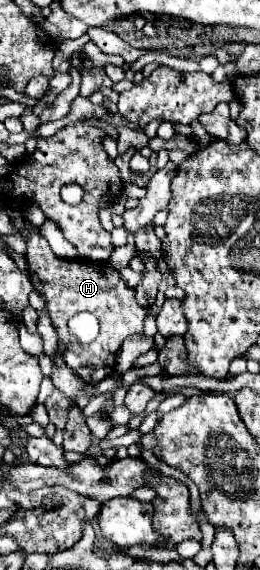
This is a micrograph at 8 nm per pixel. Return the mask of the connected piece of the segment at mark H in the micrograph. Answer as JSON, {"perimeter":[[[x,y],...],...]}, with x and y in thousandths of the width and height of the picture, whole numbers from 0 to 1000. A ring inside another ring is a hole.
{"perimeter":[[[108,391],[108,412],[100,412],[100,461],[108,479],[123,489],[131,507],[177,525],[177,546],[200,556],[200,567],[231,588],[231,602],[254,602],[246,630],[262,644],[315,661],[323,672],[369,675],[408,658],[438,651],[446,619],[469,605],[469,598],[500,588],[546,584],[562,546],[531,535],[515,521],[515,507],[500,507],[462,479],[408,458],[346,458],[346,454],[238,454],[215,451],[185,430],[185,423],[154,412],[138,398]],[[308,546],[369,549],[385,563],[385,588],[369,598],[338,605],[308,605],[269,584],[262,584],[262,560]]]}

